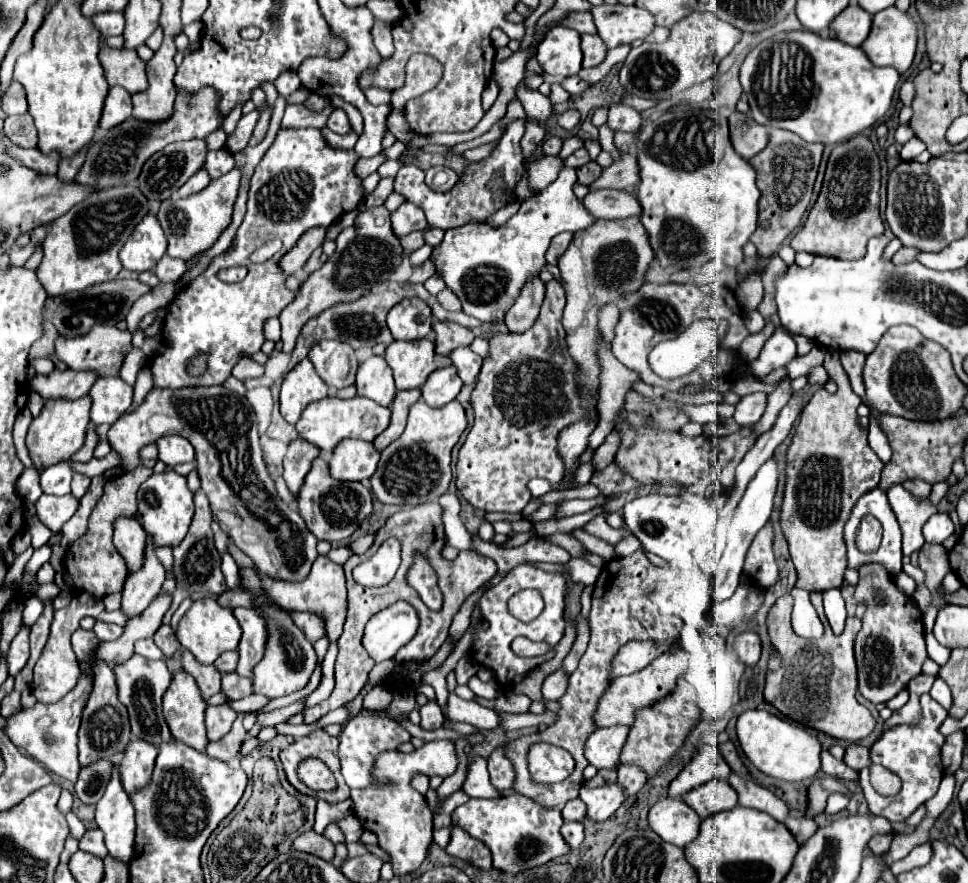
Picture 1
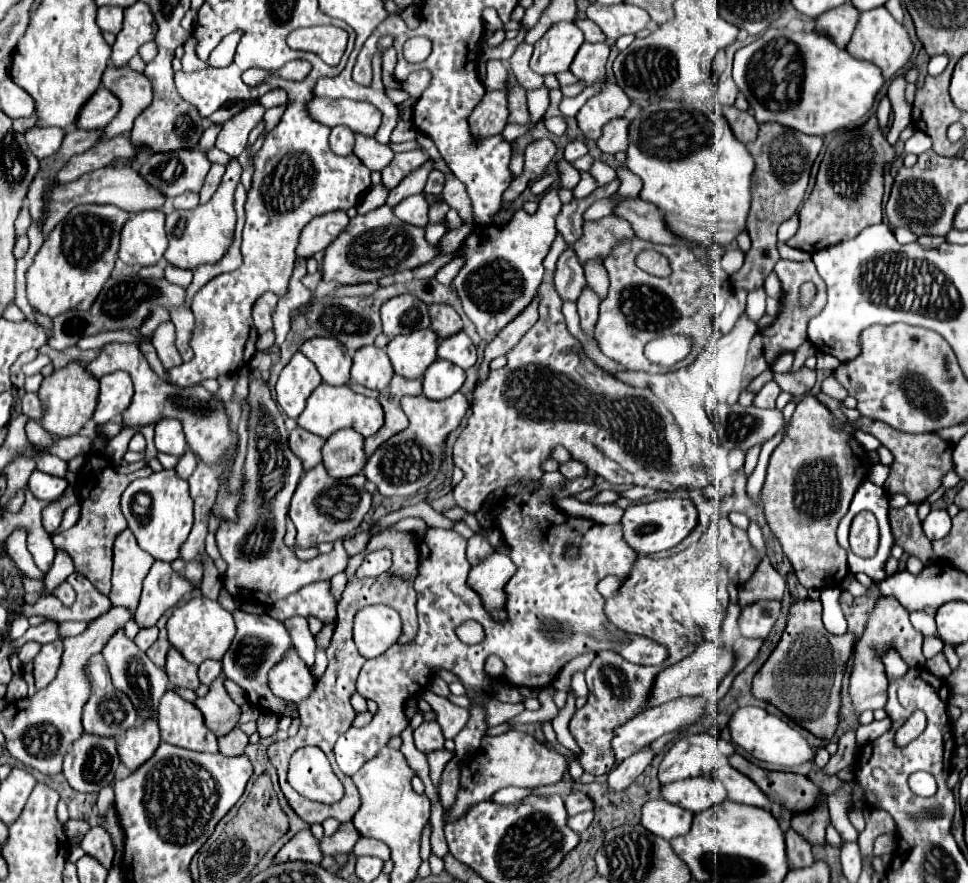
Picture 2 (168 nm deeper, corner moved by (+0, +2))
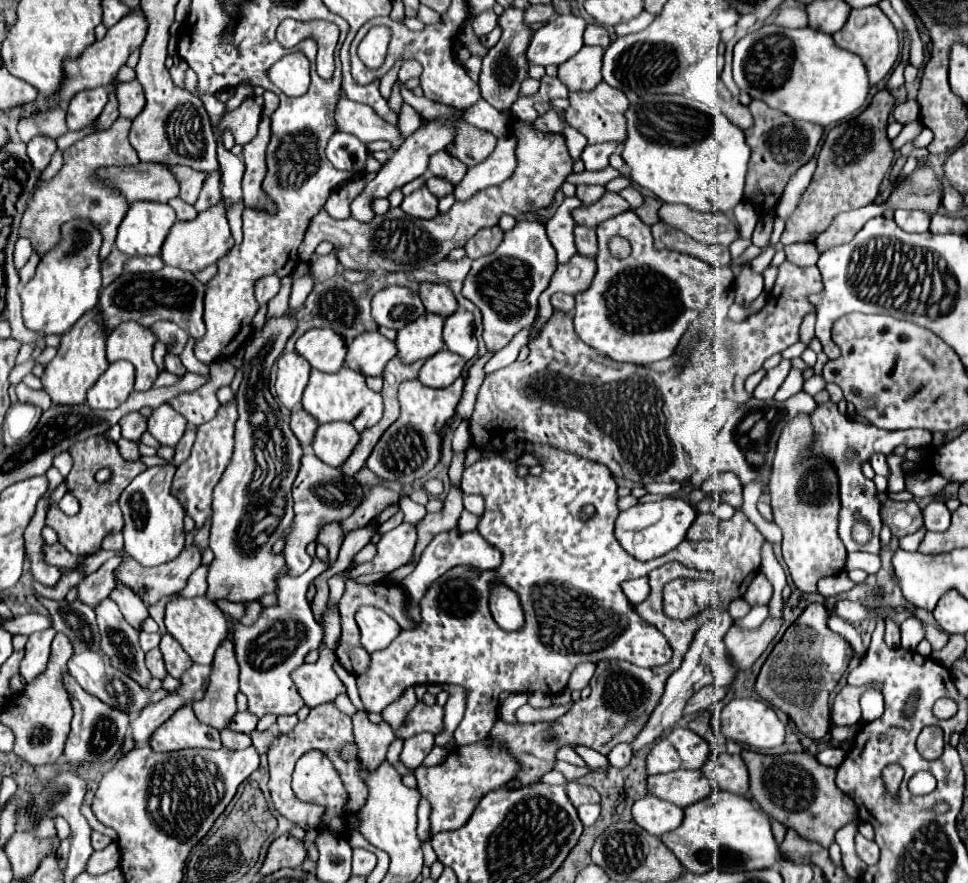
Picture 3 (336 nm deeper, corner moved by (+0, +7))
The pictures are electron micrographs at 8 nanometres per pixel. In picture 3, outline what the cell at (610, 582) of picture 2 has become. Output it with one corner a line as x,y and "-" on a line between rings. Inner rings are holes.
639,577
639,579
631,579
623,583
623,593
627,595
627,599
635,605
639,601
645,601
645,597
649,595
649,581
647,577

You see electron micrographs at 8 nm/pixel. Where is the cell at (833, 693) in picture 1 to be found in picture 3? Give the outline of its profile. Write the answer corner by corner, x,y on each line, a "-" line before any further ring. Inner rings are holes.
811,603
769,653
755,683
759,697
789,715
809,739
821,739
829,733
829,693
853,659
851,645
827,627
827,617
829,613
821,603

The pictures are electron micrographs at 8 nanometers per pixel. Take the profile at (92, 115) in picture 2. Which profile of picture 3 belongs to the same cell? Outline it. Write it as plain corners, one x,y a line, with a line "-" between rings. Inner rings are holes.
105,87
87,89
83,93
77,93
67,107
69,131
79,131
79,129
87,127
89,123
93,123
101,115
105,103
107,103
107,89

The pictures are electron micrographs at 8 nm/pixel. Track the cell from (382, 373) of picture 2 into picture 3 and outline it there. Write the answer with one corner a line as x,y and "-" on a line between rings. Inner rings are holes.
371,331
355,337
355,341
349,345
345,365
353,371
363,373
365,377
381,375
389,359
393,359
395,355
395,343
383,337
379,331

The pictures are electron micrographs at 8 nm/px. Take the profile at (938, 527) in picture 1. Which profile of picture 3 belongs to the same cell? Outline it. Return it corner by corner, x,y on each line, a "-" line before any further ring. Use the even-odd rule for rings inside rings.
931,501
923,509
923,521
927,531
945,531
951,523
951,513
943,501

